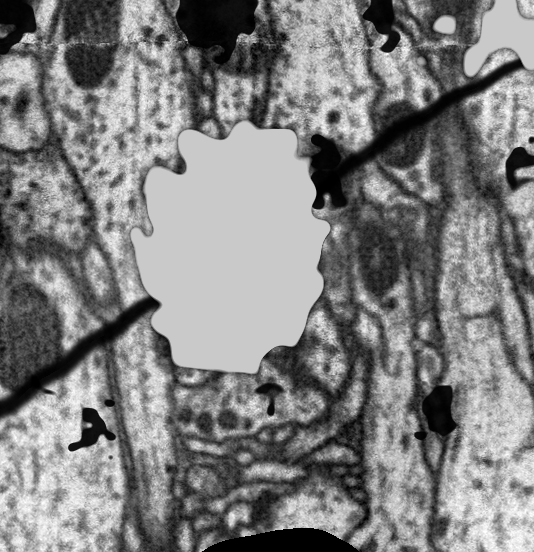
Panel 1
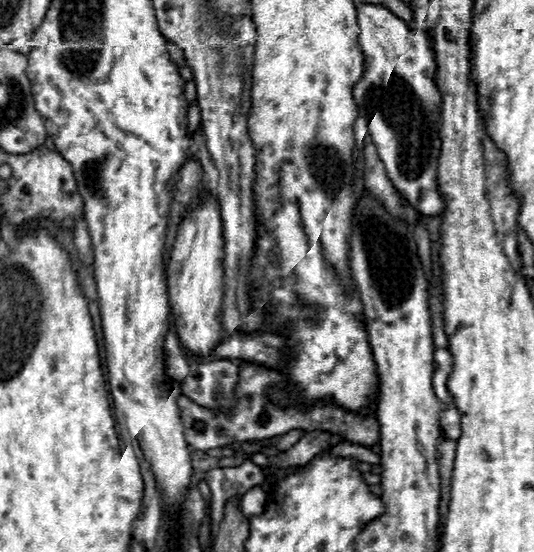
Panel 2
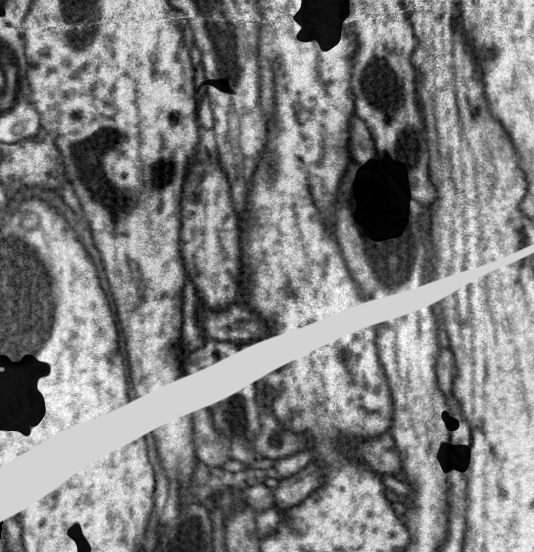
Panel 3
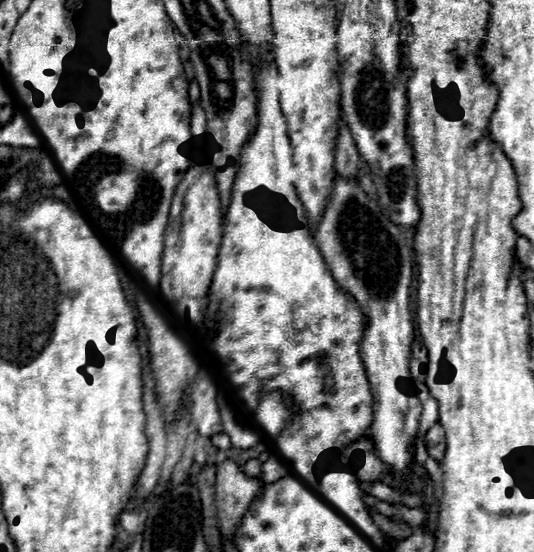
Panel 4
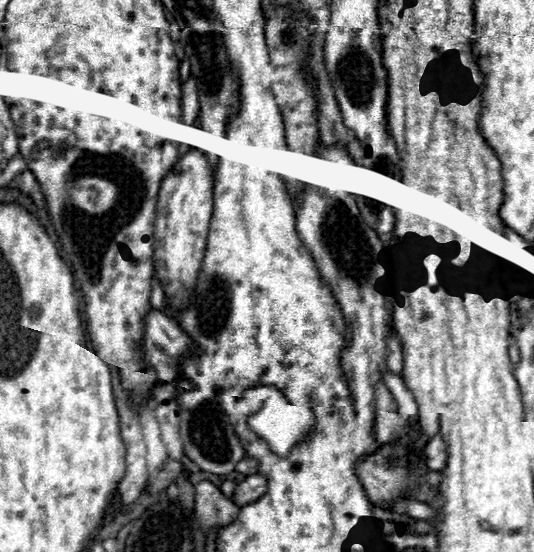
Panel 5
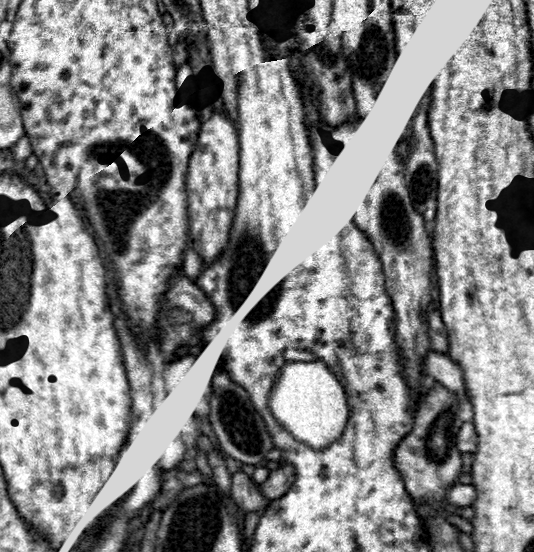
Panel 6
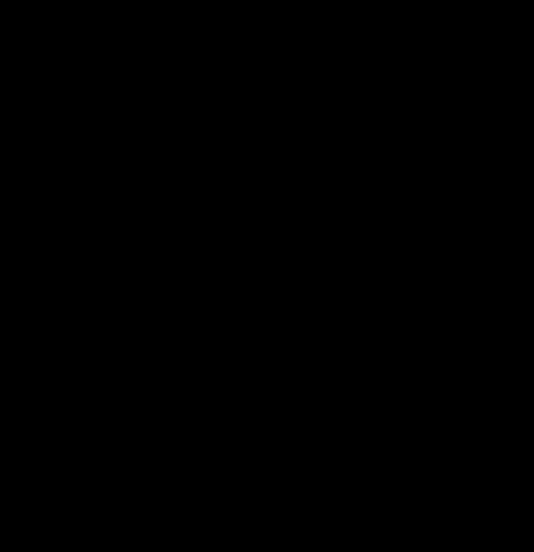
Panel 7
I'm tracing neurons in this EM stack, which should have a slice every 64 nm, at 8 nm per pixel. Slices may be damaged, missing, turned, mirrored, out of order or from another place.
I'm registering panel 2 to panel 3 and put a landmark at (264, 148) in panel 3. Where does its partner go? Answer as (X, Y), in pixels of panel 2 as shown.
(257, 166)

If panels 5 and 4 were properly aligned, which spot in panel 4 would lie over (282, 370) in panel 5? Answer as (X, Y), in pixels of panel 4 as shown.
(302, 364)

